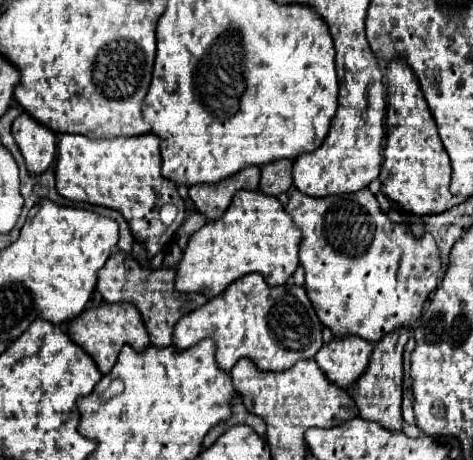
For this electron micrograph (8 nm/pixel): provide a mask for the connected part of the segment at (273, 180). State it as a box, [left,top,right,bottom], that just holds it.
[260,159,292,195]

